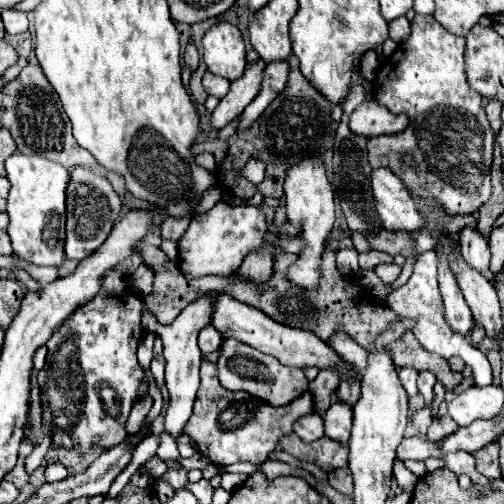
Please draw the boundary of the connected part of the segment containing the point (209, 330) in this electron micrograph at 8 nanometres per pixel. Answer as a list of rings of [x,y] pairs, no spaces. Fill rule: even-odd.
[[[206,325],[198,335],[198,345],[200,345],[202,355],[216,351],[220,347],[220,343],[222,343],[222,335],[212,325]]]

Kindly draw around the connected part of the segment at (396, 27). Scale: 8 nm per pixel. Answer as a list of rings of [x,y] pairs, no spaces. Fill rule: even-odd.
[[[400,17],[400,19],[394,19],[388,23],[390,25],[390,37],[396,41],[396,43],[402,43],[408,35],[410,35],[410,21],[406,17]]]

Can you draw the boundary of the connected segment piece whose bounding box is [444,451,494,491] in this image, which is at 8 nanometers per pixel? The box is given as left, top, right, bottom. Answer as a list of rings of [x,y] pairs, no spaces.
[[[464,451],[448,453],[448,455],[444,455],[444,461],[446,461],[446,467],[448,467],[450,471],[454,471],[456,475],[466,473],[466,475],[472,479],[472,483],[482,485],[486,491],[494,491],[494,487],[488,483],[488,479],[476,471],[476,467],[474,467],[474,457],[472,457],[470,453],[464,453]]]

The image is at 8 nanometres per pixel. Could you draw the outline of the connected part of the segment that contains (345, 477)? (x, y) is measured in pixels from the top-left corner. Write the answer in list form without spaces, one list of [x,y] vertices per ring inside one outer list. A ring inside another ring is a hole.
[[[342,467],[342,469],[336,469],[336,471],[330,471],[328,473],[328,481],[330,485],[344,493],[344,495],[352,495],[352,473],[348,467]]]

